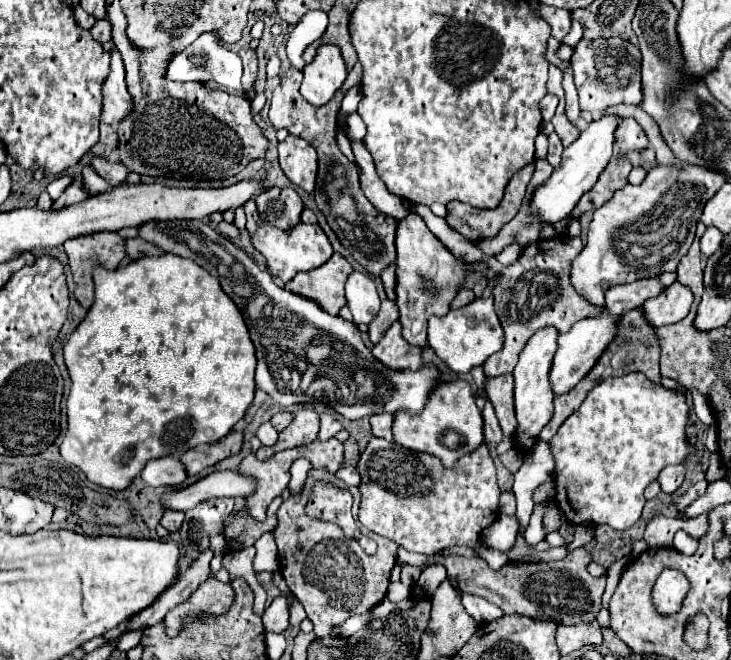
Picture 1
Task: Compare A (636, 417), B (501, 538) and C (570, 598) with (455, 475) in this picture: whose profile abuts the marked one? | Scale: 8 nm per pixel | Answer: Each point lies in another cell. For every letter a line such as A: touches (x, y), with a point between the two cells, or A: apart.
A: apart
B: touches (488, 546)
C: touches (491, 566)

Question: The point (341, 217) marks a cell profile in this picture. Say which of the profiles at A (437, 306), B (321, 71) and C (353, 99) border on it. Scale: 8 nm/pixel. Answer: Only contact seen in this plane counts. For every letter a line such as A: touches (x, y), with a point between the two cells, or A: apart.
A: touches (394, 242)
B: touches (314, 104)
C: touches (341, 100)

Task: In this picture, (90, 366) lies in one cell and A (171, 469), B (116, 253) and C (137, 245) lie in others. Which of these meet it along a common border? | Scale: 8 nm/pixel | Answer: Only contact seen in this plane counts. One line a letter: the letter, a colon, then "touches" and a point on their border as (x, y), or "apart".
A: touches (156, 458)
B: touches (93, 279)
C: touches (144, 256)

